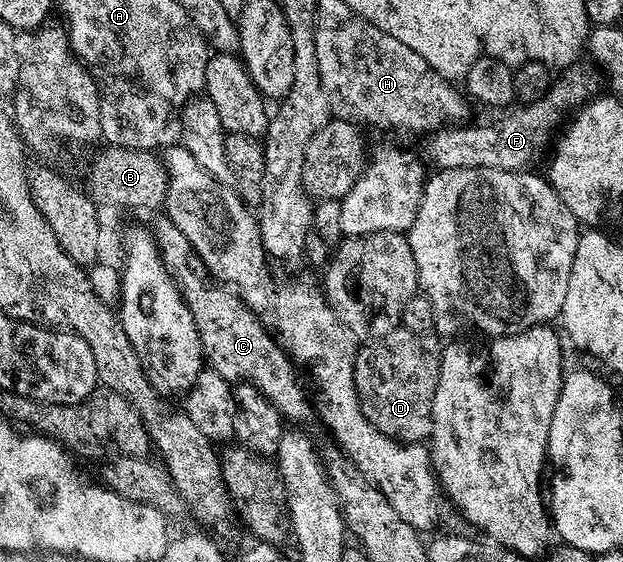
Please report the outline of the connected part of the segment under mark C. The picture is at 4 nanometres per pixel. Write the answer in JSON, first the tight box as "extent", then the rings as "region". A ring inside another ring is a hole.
{"extent":[154,218,306,422],"region":[[[167,218],[161,219],[162,222],[157,228],[154,228],[156,245],[160,247],[160,256],[164,264],[168,267],[168,272],[172,275],[172,281],[178,286],[186,306],[190,306],[190,314],[194,314],[194,326],[198,326],[198,334],[202,342],[202,350],[207,367],[213,368],[222,378],[230,382],[239,382],[242,384],[253,384],[276,409],[279,410],[285,421],[296,422],[306,410],[306,400],[301,386],[296,378],[293,361],[287,352],[280,346],[280,341],[265,328],[264,323],[256,317],[253,312],[245,306],[243,300],[236,295],[233,289],[223,285],[198,258],[194,246],[186,242],[186,234],[174,226],[174,222]]]}

